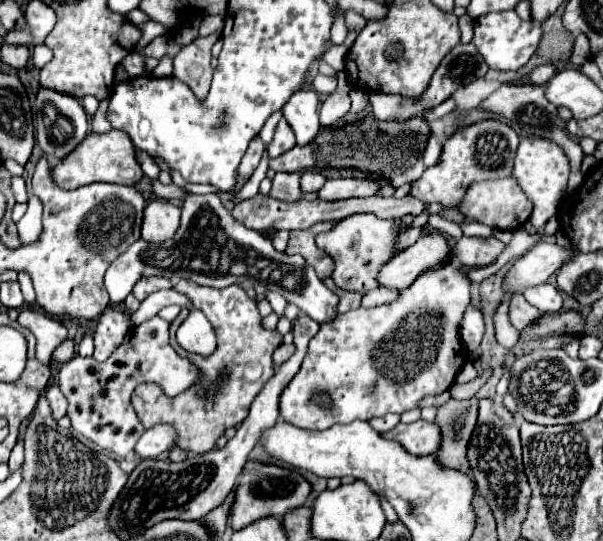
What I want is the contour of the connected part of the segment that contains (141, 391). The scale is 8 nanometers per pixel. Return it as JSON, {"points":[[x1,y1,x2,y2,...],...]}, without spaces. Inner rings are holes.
{"points":[[182,279,174,285,174,289,178,289,180,293,186,293,192,299,194,309,203,311,208,317,208,321,214,325,218,347,212,355,200,357,184,351,176,343,174,333,178,325,190,314,190,310,182,309,180,315,170,323,170,339,172,339,172,347,198,367,198,373,200,373,198,385,192,385,190,389,186,389,186,393,168,397,162,393,162,389,158,389,158,385,142,383,132,393,132,405,144,429,150,429,152,425,170,423,178,431,176,447,192,455,202,455,216,449,216,439,228,427,234,427,246,419,254,397,260,393,264,383,274,375,272,353,280,345,282,335,278,331,262,329,260,325,262,317,256,309,256,301,248,297,248,293,240,285,217,289]]}

